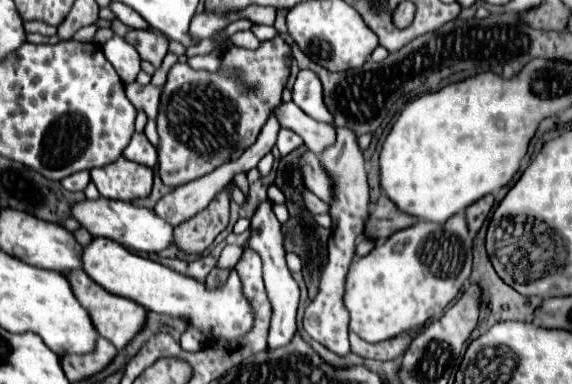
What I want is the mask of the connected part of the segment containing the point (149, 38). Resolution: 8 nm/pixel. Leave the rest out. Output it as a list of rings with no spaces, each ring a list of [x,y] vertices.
[[[129,30],[125,34],[125,38],[133,48],[137,48],[137,52],[143,60],[149,60],[155,66],[159,66],[167,54],[167,38],[159,32]]]

